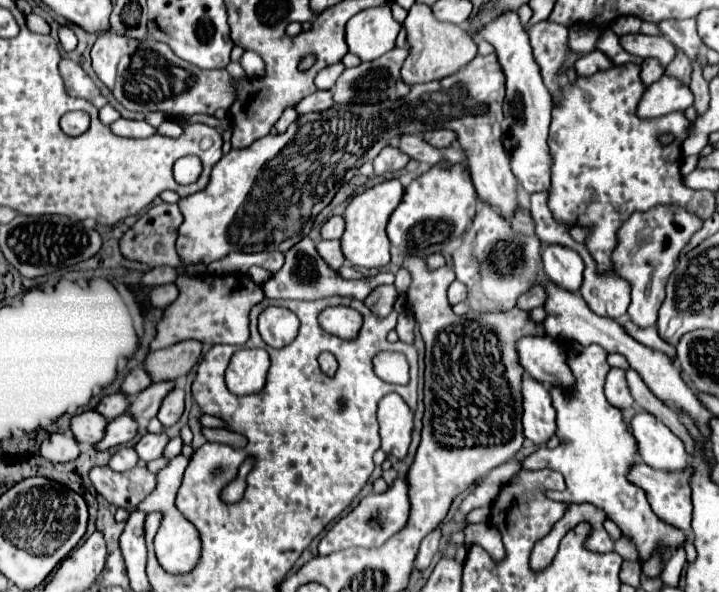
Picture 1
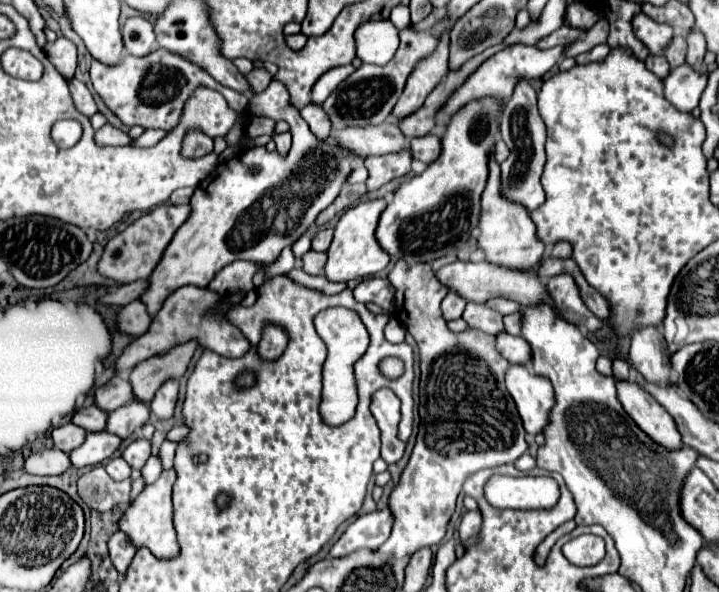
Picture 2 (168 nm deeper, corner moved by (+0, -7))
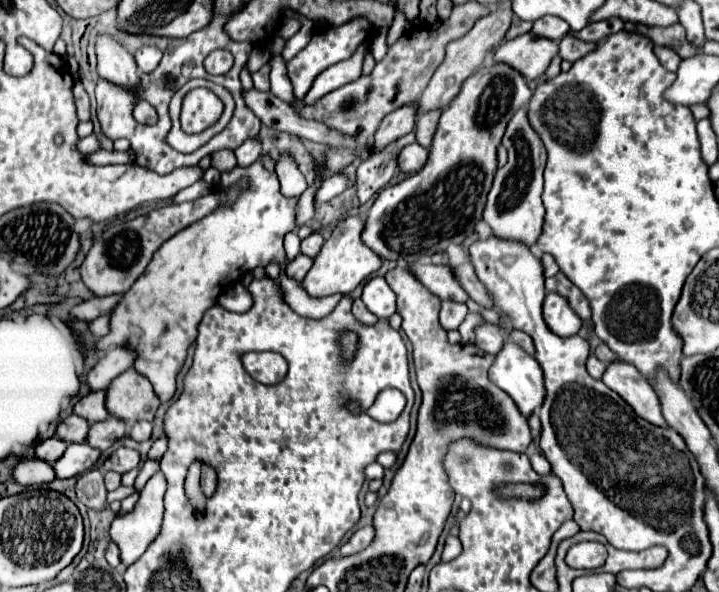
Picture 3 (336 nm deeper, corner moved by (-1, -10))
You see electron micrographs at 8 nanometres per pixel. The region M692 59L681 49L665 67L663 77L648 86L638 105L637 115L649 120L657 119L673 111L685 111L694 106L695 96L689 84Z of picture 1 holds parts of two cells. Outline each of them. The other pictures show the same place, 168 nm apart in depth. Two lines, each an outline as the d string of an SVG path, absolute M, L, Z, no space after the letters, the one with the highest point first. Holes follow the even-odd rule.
M681 49L677 50L673 60L665 67L665 74L679 78L684 84L690 84L692 74L692 59L689 59Z
M663 73L659 81L648 86L638 105L637 115L649 120L673 111L685 111L694 106L695 96L688 84Z

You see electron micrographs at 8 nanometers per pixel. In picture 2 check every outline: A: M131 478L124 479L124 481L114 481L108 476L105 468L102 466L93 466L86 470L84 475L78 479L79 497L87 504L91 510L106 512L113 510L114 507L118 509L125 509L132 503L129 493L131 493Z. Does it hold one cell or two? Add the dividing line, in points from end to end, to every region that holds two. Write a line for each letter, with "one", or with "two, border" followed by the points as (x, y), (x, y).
A: one

